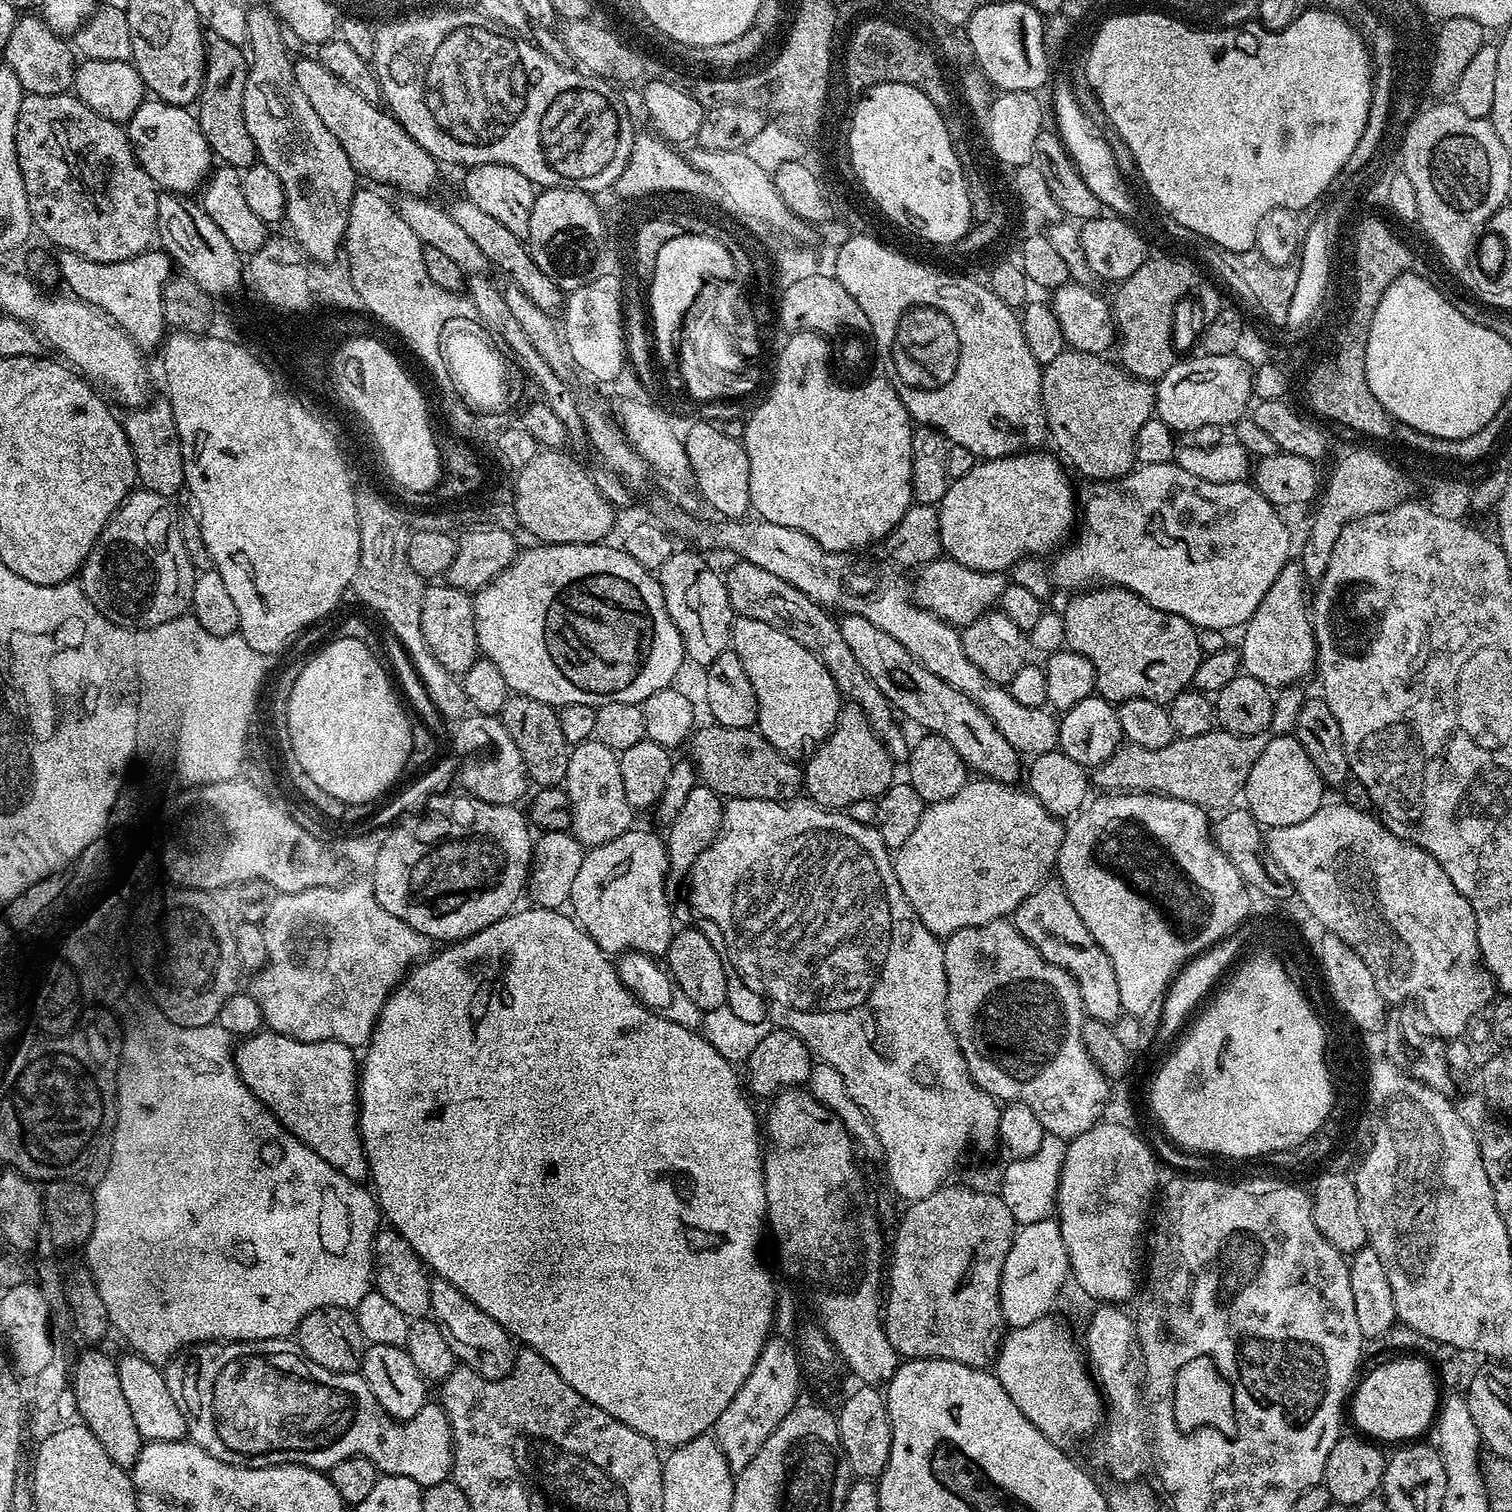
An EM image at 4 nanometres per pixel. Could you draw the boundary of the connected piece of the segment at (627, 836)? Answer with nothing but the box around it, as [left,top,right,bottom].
[570,830,674,958]

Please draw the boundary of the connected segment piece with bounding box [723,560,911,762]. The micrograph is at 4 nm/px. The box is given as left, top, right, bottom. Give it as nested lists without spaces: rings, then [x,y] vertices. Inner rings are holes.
[[[745,560],[735,561],[734,566],[725,571],[723,581],[727,586],[728,601],[733,611],[754,621],[764,622],[776,630],[793,638],[800,646],[805,646],[826,665],[831,677],[834,678],[836,688],[841,695],[851,703],[856,703],[867,714],[868,721],[875,734],[886,746],[893,761],[904,762],[911,752],[911,745],[899,724],[896,723],[897,715],[892,704],[886,698],[869,675],[858,665],[858,660],[846,645],[842,636],[839,621],[827,613],[823,605],[814,602],[808,595],[802,594],[776,574],[763,570],[760,566],[754,566]]]

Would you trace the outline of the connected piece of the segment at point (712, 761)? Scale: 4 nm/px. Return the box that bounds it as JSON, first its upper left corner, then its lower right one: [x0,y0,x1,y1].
[690,722,804,802]

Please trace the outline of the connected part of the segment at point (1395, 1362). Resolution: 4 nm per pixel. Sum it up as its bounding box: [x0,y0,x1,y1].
[1350,1354,1438,1441]

